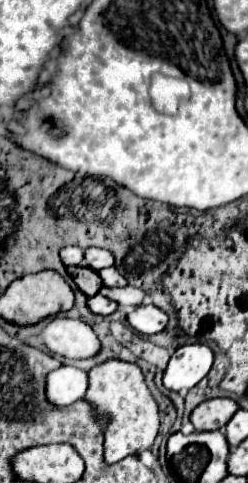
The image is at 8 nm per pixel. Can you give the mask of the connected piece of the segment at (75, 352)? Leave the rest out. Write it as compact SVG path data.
M53 318L41 332L43 344L65 358L89 358L99 350L99 340L89 324L71 318Z

